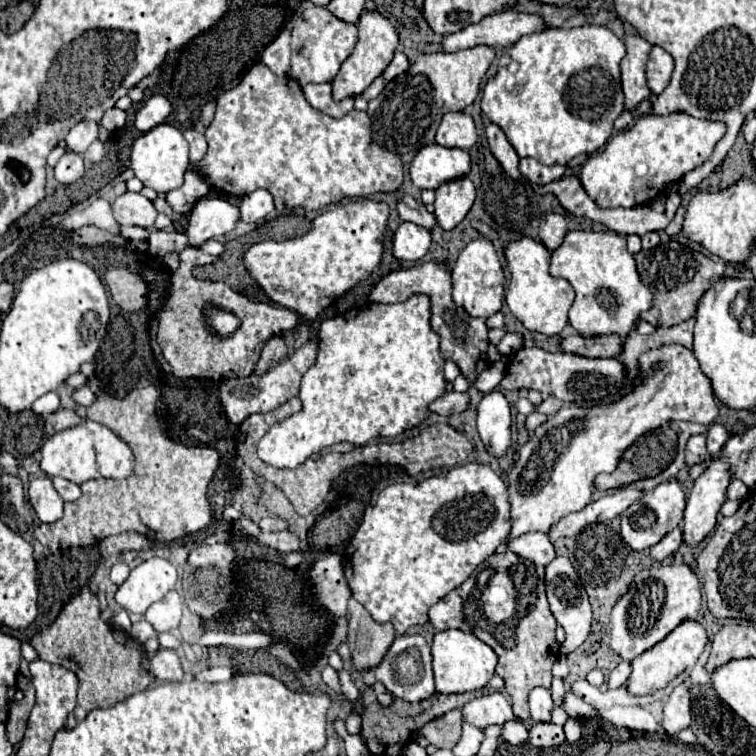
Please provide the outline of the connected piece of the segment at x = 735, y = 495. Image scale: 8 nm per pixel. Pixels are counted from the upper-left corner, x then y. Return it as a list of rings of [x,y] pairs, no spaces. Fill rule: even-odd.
[[[731,481],[727,487],[727,499],[735,499],[735,501],[743,501],[749,495],[749,489],[741,483],[741,481]]]

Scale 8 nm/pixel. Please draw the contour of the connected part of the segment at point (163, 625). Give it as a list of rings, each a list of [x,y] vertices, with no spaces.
[[[169,591],[161,601],[153,603],[145,611],[145,619],[159,631],[171,631],[179,625],[181,619],[181,609],[183,609],[183,599],[179,597],[177,591]]]

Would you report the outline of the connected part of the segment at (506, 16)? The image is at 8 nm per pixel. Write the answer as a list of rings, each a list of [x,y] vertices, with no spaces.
[[[505,11],[501,15],[485,17],[477,25],[467,25],[459,33],[445,35],[443,51],[459,51],[475,45],[489,45],[489,47],[511,47],[521,37],[547,31],[543,17],[537,13],[519,13],[519,11]]]

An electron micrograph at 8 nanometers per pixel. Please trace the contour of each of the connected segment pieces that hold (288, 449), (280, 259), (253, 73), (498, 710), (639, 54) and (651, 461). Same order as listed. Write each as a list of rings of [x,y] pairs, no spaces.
[[[415,295],[395,305],[367,303],[347,311],[345,315],[323,321],[317,361],[301,379],[299,399],[303,403],[303,411],[269,429],[269,433],[259,441],[259,457],[273,467],[295,469],[307,457],[335,443],[349,441],[353,445],[365,445],[371,439],[395,437],[417,427],[429,413],[427,405],[447,391],[447,381],[443,377],[445,359],[439,353],[439,335],[433,333],[429,317],[429,297]]]
[[[357,199],[345,205],[337,205],[335,209],[323,211],[313,219],[313,227],[309,233],[297,239],[289,241],[261,241],[251,245],[245,251],[243,263],[251,277],[259,283],[259,287],[265,291],[265,295],[283,307],[295,309],[307,323],[311,323],[325,307],[329,307],[335,299],[343,297],[349,289],[353,289],[359,281],[367,279],[381,261],[381,241],[383,231],[387,227],[389,219],[389,205],[383,201],[371,201],[371,199]]]
[[[263,63],[253,65],[237,87],[225,91],[217,99],[215,119],[207,127],[205,137],[209,151],[205,159],[195,165],[195,171],[203,173],[207,183],[221,195],[245,197],[255,189],[269,189],[279,213],[291,211],[295,207],[319,211],[331,203],[339,203],[345,197],[393,193],[403,185],[401,159],[371,141],[371,121],[367,113],[353,109],[345,117],[333,119],[317,111],[305,99],[301,85],[293,77],[279,77]]]
[[[491,691],[479,699],[469,701],[463,709],[463,721],[475,727],[489,727],[489,725],[503,725],[507,719],[513,719],[513,709],[507,703],[507,697],[501,691]]]
[[[625,35],[623,41],[627,55],[621,61],[621,87],[625,93],[625,109],[635,109],[639,101],[651,97],[645,79],[645,63],[653,45],[641,35]]]
[[[661,425],[645,435],[641,435],[625,453],[623,457],[619,459],[617,463],[617,469],[613,473],[601,473],[595,477],[595,487],[601,489],[601,491],[607,491],[607,489],[615,489],[615,487],[623,487],[623,485],[629,485],[629,483],[635,483],[639,479],[645,479],[645,477],[655,477],[659,475],[665,467],[671,465],[673,457],[675,457],[675,451],[677,451],[677,441],[675,441],[675,431],[673,429],[667,429],[667,425]]]

